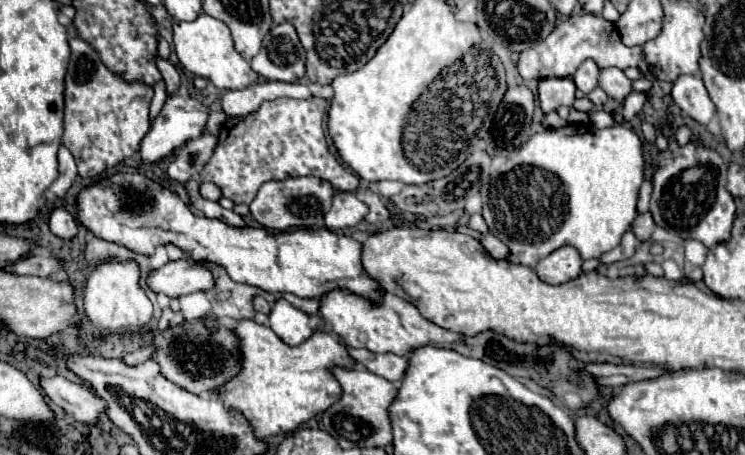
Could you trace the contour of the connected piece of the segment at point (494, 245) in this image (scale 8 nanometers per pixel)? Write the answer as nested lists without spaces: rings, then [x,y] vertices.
[[[457,227],[457,231],[465,233],[465,235],[473,237],[473,239],[477,239],[491,257],[495,257],[495,259],[507,259],[509,257],[507,245],[503,241],[499,241],[495,235],[491,235],[491,233],[477,233],[477,231],[469,229],[469,227]]]

